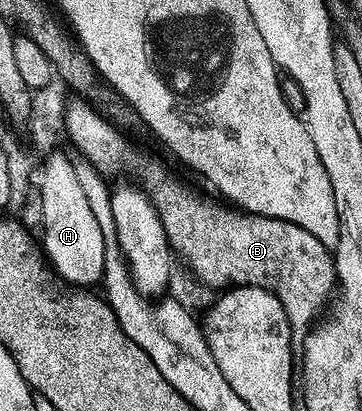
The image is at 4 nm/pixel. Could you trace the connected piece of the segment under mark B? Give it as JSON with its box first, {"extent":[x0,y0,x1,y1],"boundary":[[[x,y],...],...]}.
{"extent":[139,161,337,346],"boundary":[[[159,161],[145,162],[139,169],[139,181],[142,192],[151,200],[161,219],[161,227],[165,227],[165,235],[172,250],[177,254],[178,260],[180,257],[184,261],[182,264],[185,269],[195,277],[199,285],[216,291],[236,285],[252,285],[277,295],[289,319],[292,346],[302,346],[303,340],[313,328],[315,312],[319,308],[322,310],[332,300],[337,289],[332,250],[327,249],[321,243],[321,239],[317,239],[317,235],[305,231],[305,227],[297,227],[297,223],[289,223],[276,217],[262,217],[232,207],[222,200],[219,202],[211,197],[202,197],[197,190],[190,189],[177,174],[170,173]]]}

